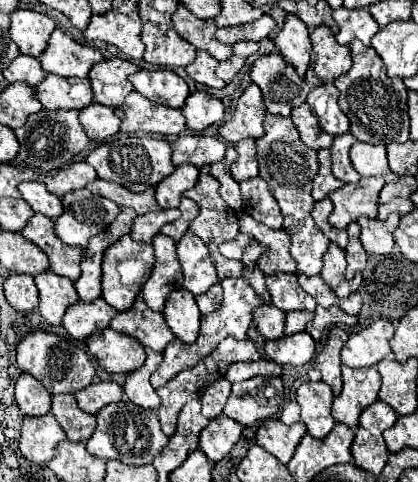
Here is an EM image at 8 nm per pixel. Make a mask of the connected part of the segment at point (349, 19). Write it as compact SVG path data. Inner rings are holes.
M367 7L363 9L337 9L333 11L333 19L339 25L339 33L335 39L341 45L349 45L353 39L359 39L363 45L369 45L371 37L379 31L379 25L373 21Z

